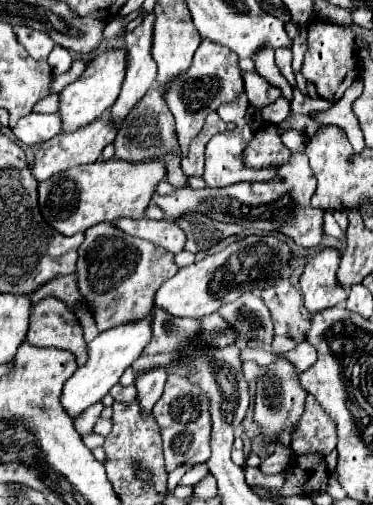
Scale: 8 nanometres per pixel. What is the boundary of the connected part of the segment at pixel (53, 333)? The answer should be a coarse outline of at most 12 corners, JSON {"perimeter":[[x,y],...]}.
{"perimeter":[[64,302],[32,306],[26,342],[88,360],[82,326]]}

